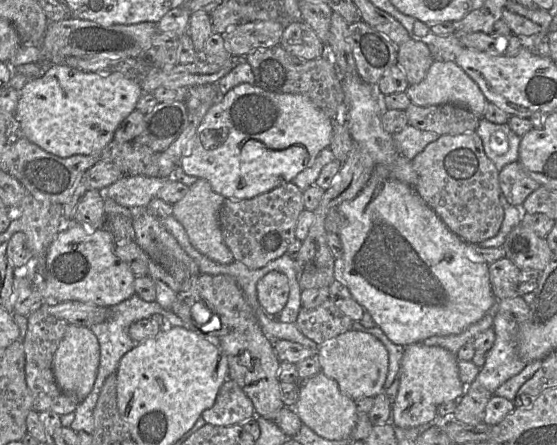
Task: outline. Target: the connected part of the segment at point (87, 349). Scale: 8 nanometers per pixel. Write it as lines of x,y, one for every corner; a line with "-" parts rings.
69,324
53,357
53,375
61,391
82,402
93,389
99,362
100,346
95,334
88,327

